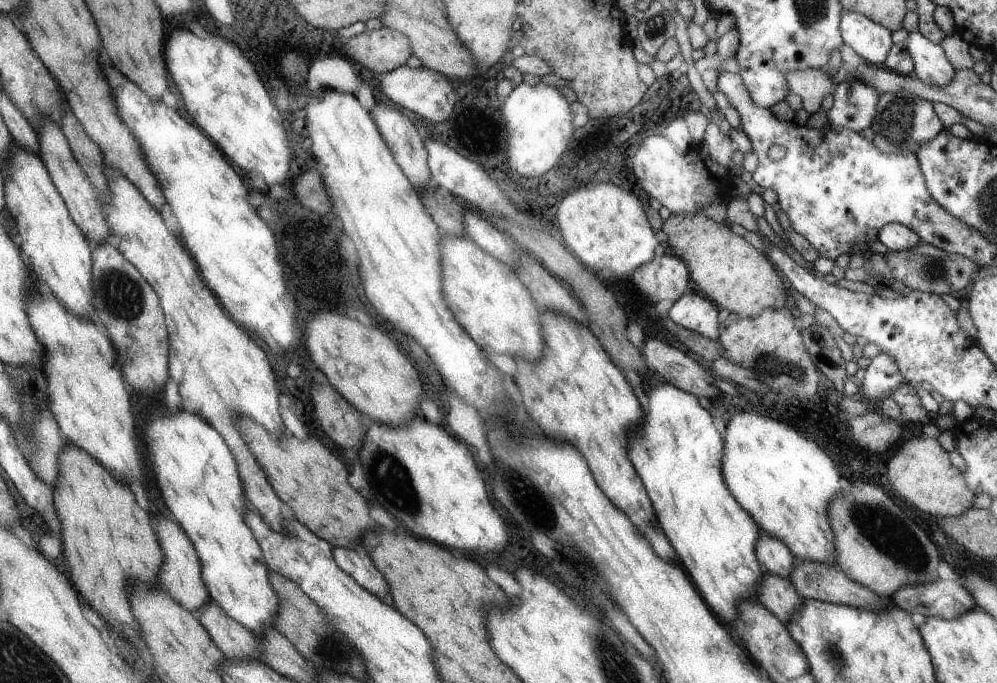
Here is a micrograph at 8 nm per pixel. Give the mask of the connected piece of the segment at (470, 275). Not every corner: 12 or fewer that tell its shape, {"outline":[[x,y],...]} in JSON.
{"outline":[[444,235],[444,298],[488,352],[544,355],[542,313],[512,268]]}

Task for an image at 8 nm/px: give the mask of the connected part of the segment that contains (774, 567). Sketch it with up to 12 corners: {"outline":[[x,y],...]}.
{"outline":[[760,530],[757,559],[764,570],[789,578],[795,556]]}

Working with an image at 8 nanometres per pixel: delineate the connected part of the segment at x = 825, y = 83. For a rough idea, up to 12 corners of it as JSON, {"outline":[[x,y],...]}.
{"outline":[[816,69],[789,72],[789,87],[815,113],[837,84]]}

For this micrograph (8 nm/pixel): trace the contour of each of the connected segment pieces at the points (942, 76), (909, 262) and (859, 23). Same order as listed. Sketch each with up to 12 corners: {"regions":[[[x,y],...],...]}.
{"regions":[[[911,32],[904,44],[918,79],[948,86],[956,69],[940,45]],[[928,243],[884,256],[912,291],[958,296],[980,267]],[[862,13],[842,15],[841,33],[871,65],[882,67],[892,34]]]}

